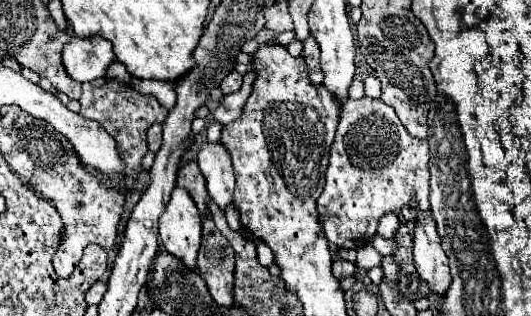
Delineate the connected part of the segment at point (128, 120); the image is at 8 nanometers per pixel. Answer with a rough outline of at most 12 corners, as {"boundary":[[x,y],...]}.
{"boundary":[[83,84],[81,116],[117,142],[125,176],[141,172],[146,132],[167,110],[129,86]]}

